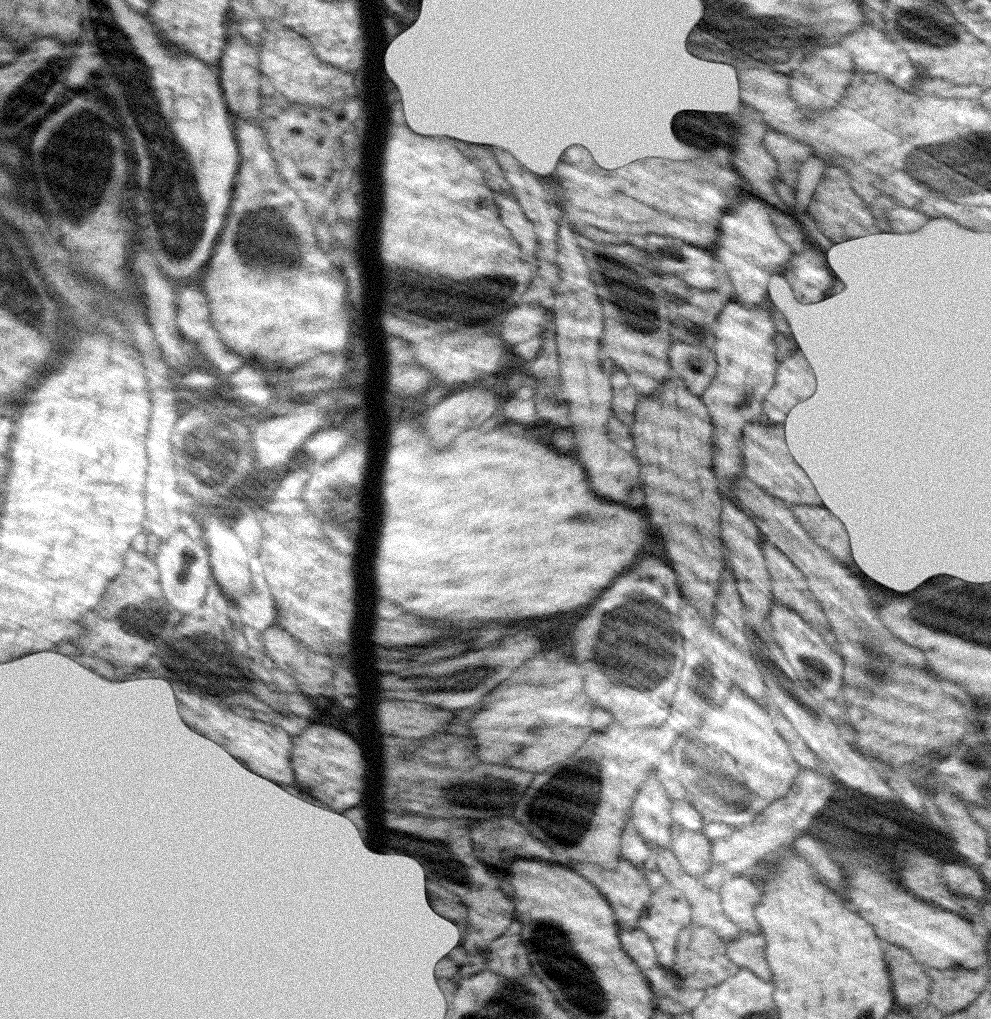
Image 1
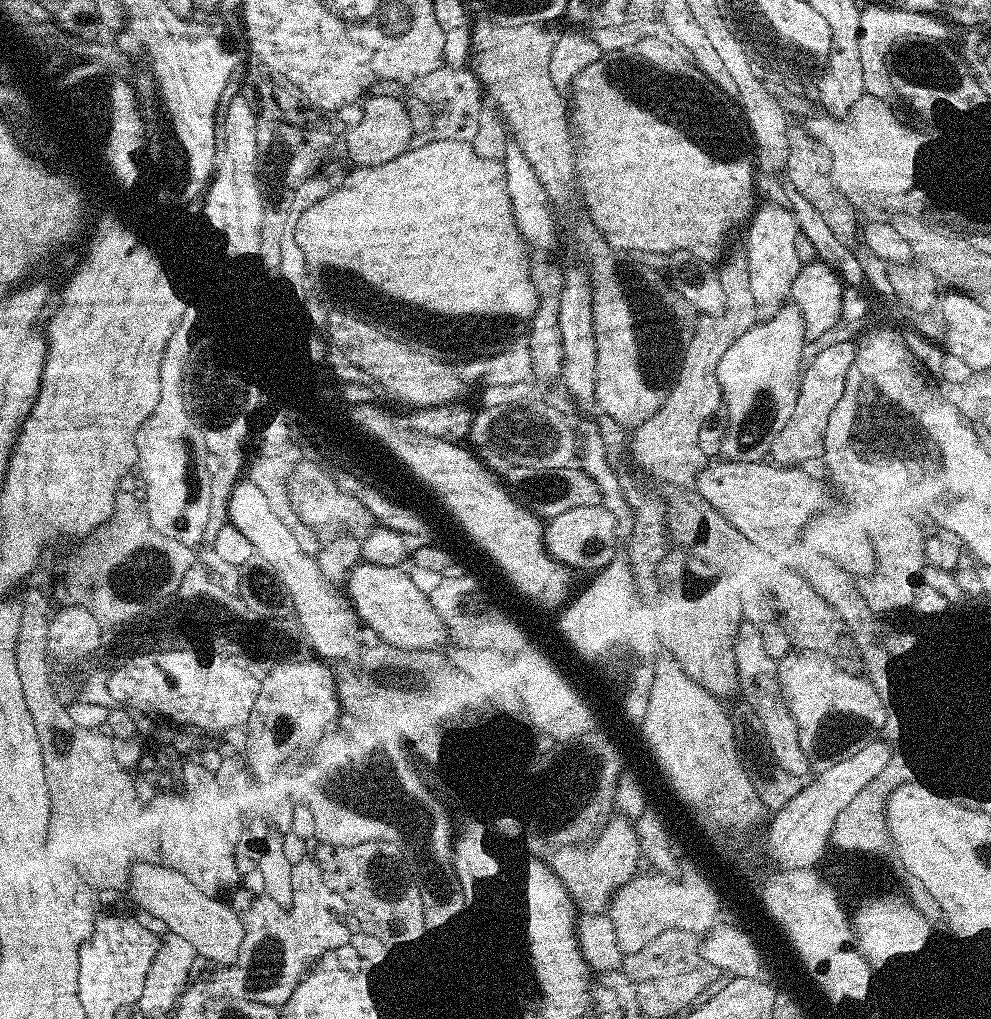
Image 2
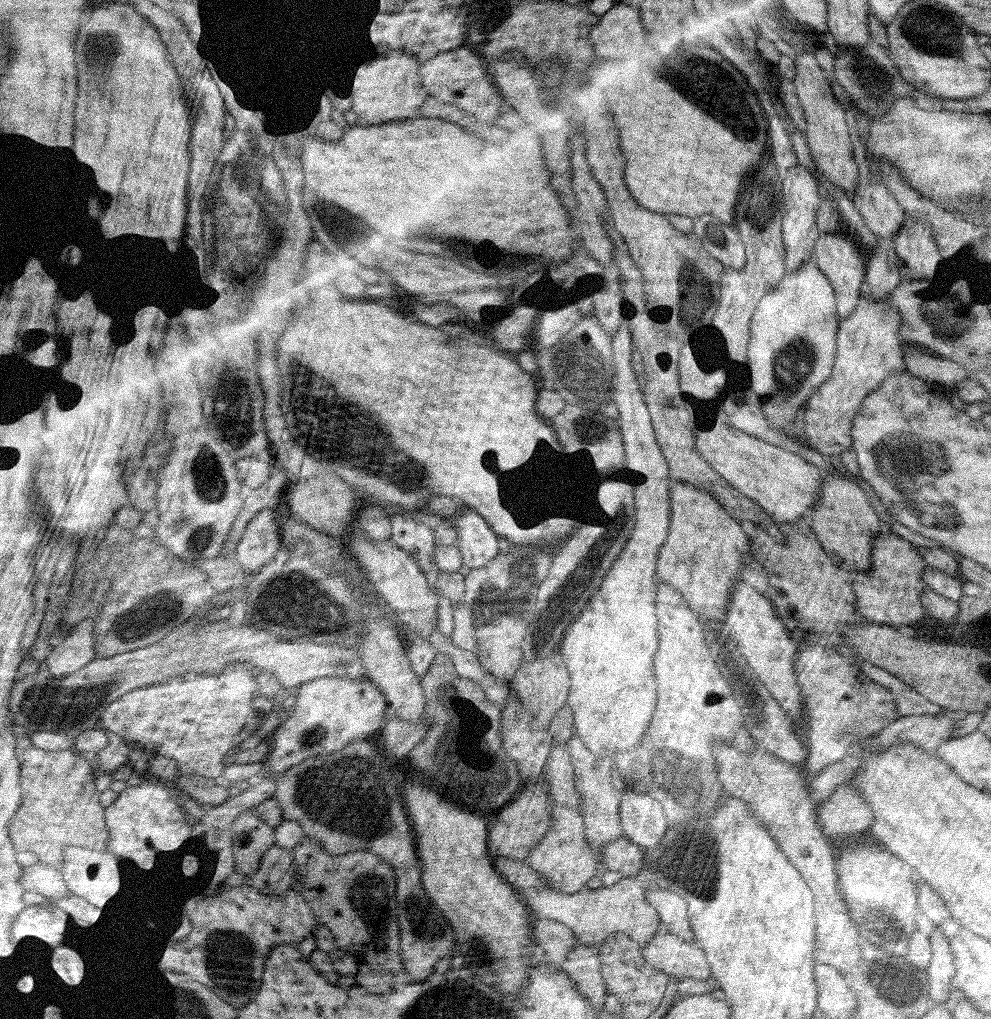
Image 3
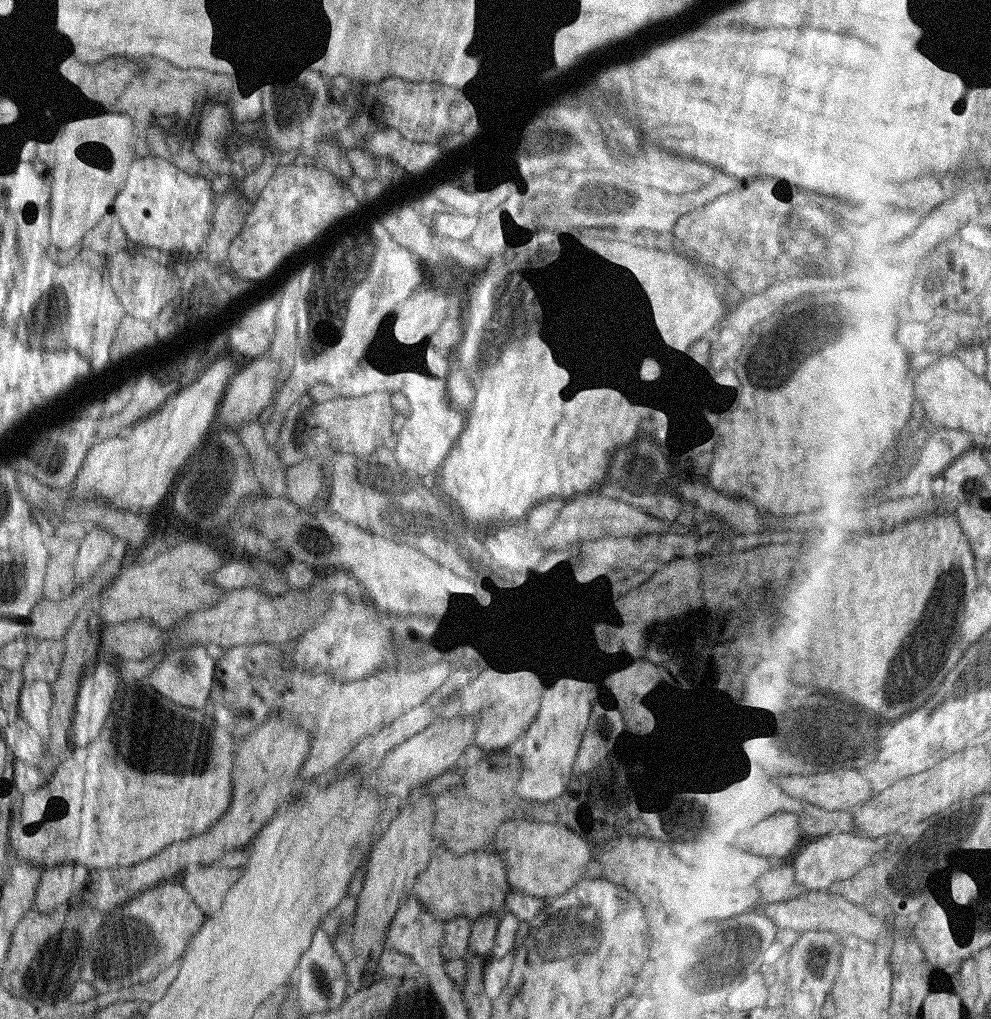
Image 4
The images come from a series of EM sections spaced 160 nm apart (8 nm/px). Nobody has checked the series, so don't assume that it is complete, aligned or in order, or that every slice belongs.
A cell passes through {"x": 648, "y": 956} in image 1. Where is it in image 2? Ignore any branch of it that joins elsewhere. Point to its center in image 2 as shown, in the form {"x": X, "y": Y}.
{"x": 598, "y": 936}

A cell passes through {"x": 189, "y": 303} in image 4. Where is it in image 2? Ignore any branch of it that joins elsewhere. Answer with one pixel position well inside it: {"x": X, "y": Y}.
{"x": 277, "y": 874}

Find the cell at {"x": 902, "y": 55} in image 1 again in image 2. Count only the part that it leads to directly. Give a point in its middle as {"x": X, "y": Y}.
{"x": 878, "y": 25}

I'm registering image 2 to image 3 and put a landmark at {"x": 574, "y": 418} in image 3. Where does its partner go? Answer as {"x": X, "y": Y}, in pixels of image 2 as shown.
{"x": 517, "y": 480}

